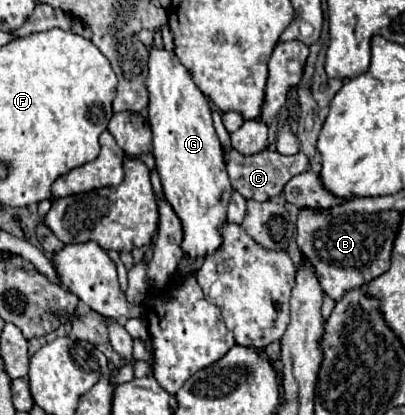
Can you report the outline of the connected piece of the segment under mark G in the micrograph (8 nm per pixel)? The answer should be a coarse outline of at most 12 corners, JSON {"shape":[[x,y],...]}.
{"shape":[[148,47],[154,159],[184,253],[220,247],[232,185],[208,99]]}

